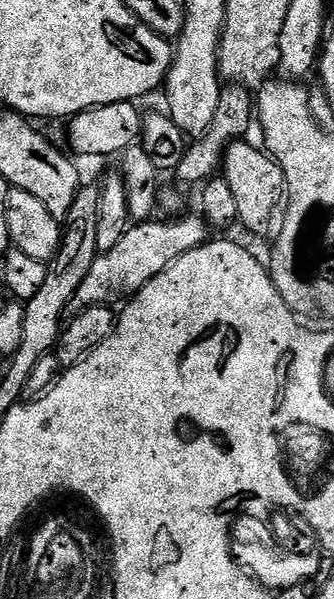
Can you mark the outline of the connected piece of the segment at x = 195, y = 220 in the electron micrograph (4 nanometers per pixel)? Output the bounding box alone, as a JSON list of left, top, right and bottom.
[71,215,211,313]

